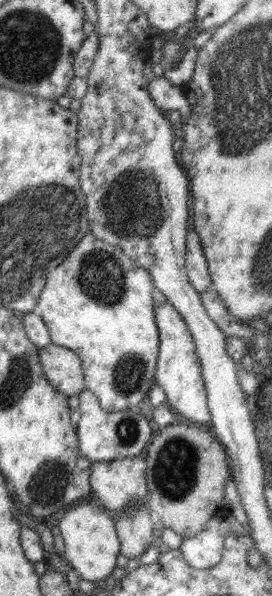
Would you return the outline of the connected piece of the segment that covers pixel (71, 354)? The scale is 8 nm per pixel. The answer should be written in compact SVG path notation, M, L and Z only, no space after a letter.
M51 343L38 352L45 379L55 390L67 397L79 396L85 390L81 360L73 350Z

